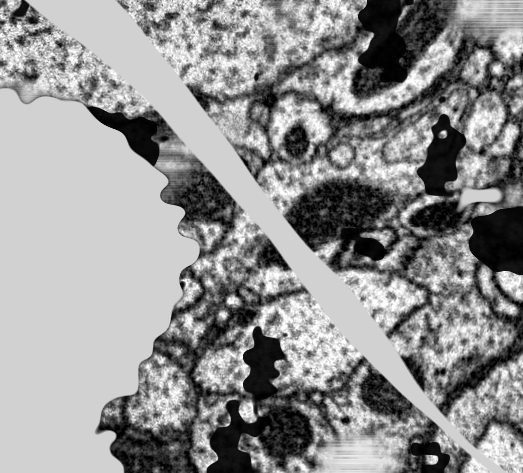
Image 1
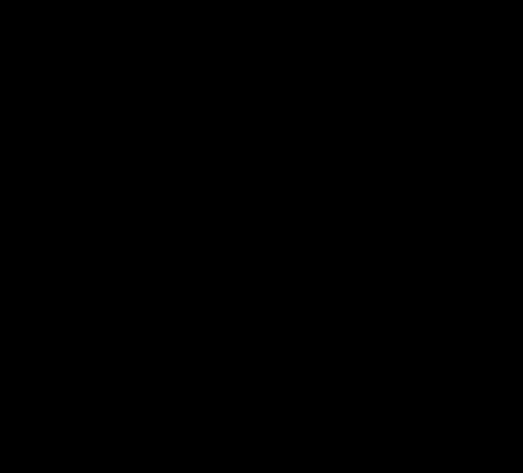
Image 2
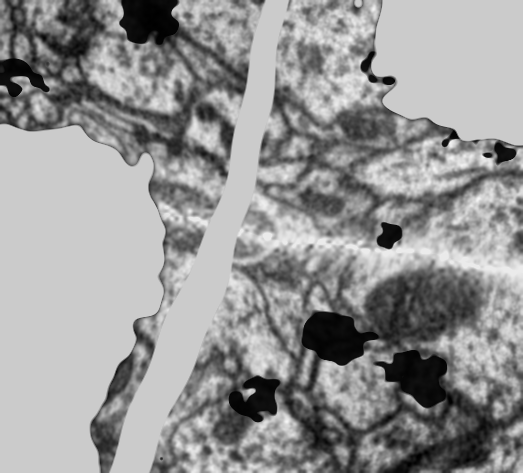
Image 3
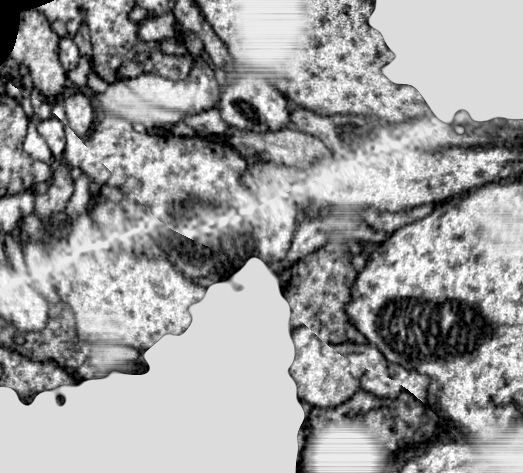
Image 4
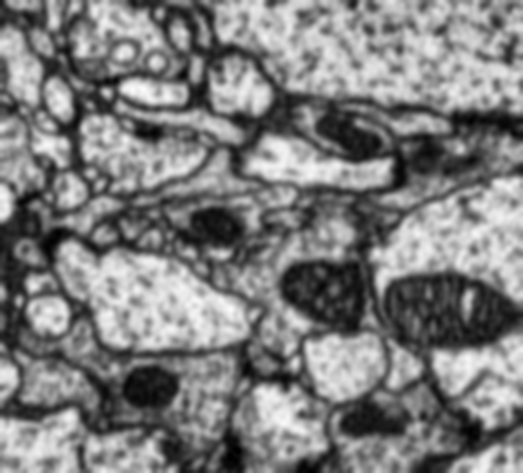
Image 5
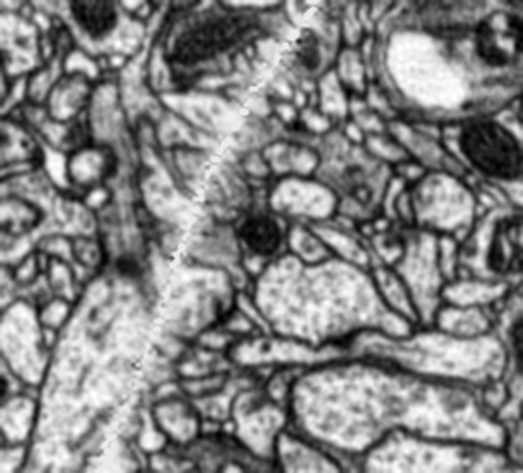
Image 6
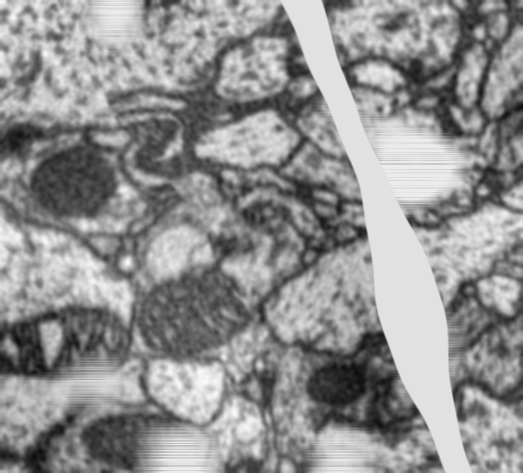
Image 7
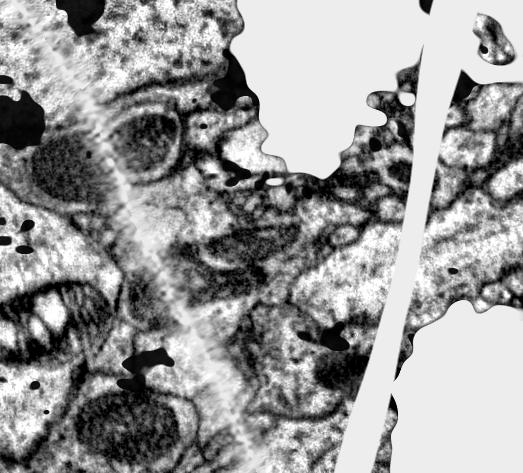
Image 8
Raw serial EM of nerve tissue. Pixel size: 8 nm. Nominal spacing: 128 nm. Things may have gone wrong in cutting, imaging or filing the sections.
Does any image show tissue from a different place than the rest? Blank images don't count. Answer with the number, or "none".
6

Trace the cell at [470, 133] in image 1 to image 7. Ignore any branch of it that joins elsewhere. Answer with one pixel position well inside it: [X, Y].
[473, 63]

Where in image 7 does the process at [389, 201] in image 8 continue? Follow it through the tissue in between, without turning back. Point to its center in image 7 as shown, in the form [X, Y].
[424, 216]

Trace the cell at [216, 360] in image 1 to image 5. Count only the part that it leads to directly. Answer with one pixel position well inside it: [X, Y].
[142, 302]

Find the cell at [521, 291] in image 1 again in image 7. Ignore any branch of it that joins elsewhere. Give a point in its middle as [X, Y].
[499, 293]

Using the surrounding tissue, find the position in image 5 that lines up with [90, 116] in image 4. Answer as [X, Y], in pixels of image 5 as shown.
[68, 110]

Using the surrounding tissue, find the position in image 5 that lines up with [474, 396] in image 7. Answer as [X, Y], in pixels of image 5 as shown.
[65, 411]

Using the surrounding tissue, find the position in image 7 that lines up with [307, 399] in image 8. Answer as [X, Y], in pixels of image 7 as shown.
[305, 435]

